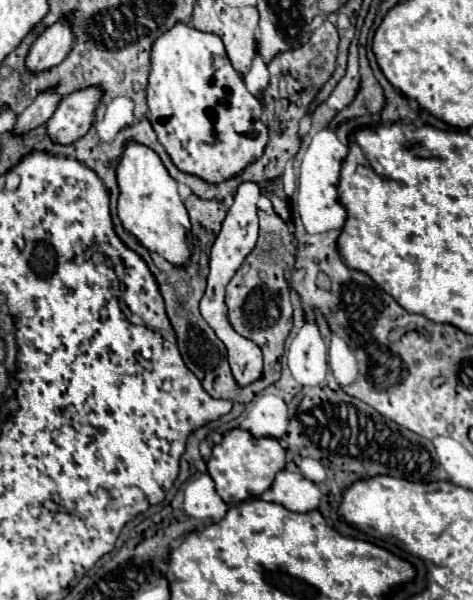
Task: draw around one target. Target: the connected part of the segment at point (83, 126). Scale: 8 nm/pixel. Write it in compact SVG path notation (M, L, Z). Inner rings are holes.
M90 85L66 95L46 125L48 135L62 145L74 143L86 135L92 127L96 109L102 103L102 95L104 89L100 85Z

